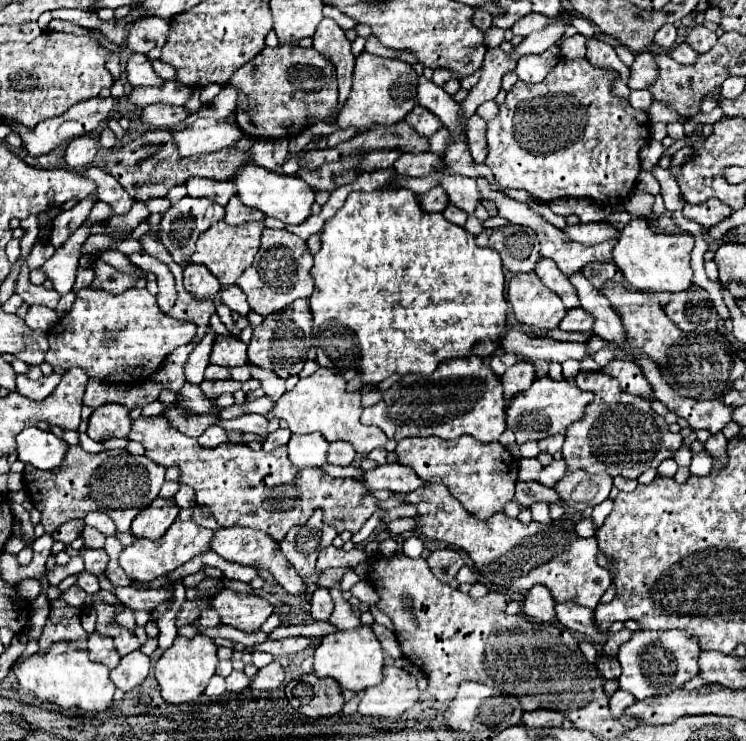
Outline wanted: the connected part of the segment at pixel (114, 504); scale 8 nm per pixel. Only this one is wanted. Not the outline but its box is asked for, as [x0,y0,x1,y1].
[24,446,164,534]

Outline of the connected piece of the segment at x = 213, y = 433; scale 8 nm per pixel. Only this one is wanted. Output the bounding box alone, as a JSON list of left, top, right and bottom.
[198,426,228,446]

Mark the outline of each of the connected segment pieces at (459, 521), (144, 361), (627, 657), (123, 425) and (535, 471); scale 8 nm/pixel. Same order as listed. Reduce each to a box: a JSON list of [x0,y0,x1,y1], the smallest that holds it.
[[406,484,610,608],[46,288,196,382],[618,630,700,700],[88,404,130,442],[518,458,542,482]]

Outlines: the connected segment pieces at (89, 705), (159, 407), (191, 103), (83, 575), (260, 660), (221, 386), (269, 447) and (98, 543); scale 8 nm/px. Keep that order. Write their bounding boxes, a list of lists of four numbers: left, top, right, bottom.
[[16,642,114,712],[142,400,174,416],[186,88,202,114],[76,572,100,594],[248,646,274,668],[200,380,242,398],[262,428,290,452],[82,526,104,548]]

